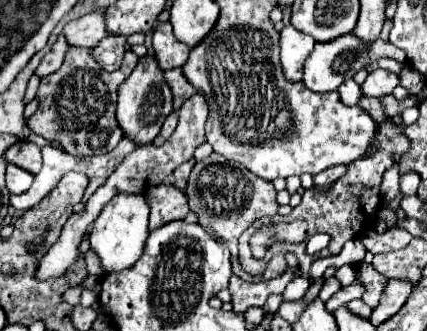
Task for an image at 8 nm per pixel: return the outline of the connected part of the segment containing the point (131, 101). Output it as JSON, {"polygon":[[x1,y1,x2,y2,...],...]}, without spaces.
{"polygon":[[152,55,140,59,132,75,118,89,118,109,116,119,120,121,120,129,124,137,136,141,136,145,150,145,154,137,160,133,164,119,172,113,172,93,164,81,164,73,158,67]]}

